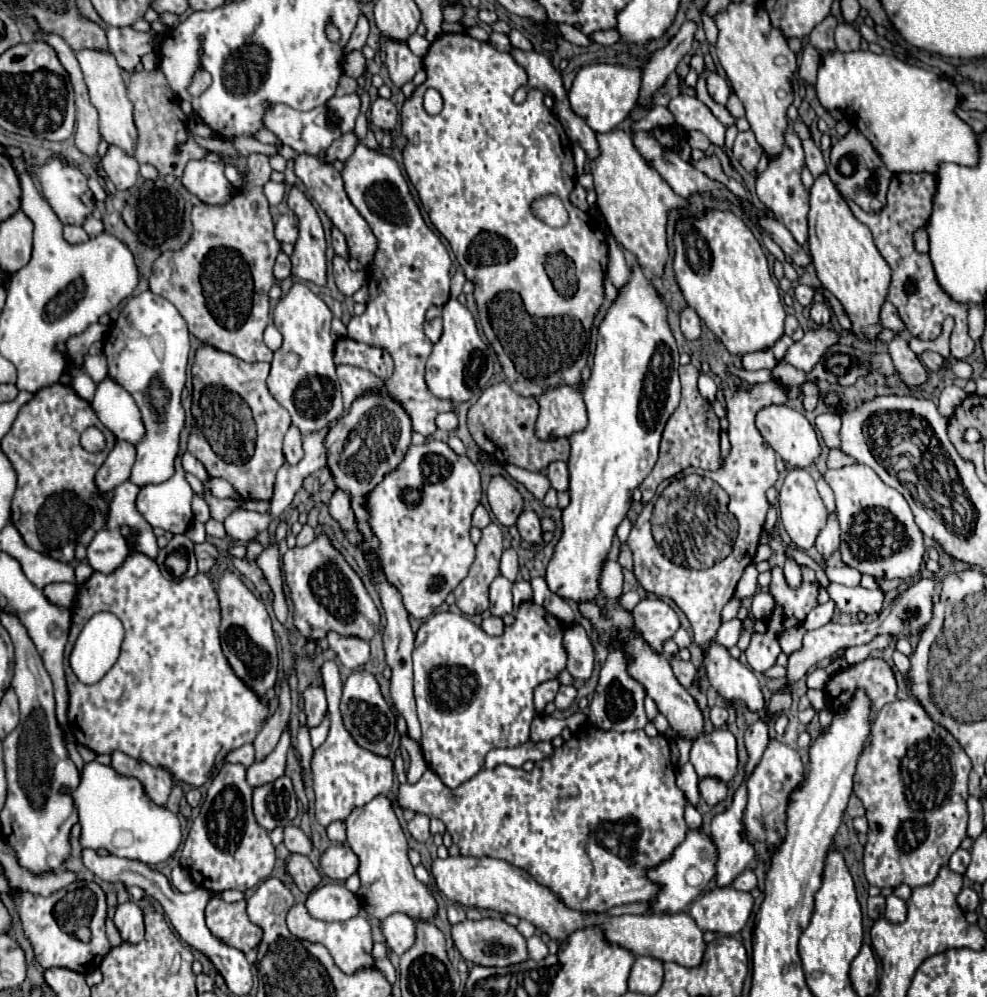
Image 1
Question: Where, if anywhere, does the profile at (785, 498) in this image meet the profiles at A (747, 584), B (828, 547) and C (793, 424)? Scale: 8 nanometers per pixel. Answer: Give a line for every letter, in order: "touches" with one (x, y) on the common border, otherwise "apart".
A: apart
B: touches (822, 529)
C: touches (799, 467)

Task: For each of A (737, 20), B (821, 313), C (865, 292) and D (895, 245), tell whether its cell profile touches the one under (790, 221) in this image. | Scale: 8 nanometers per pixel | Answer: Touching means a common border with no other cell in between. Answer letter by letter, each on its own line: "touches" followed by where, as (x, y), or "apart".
A: touches (782, 147)
B: apart
C: touches (807, 218)
D: apart

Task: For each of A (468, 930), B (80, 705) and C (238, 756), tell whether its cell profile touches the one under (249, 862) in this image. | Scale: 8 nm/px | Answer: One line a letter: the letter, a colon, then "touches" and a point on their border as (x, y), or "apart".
A: apart
B: touches (218, 769)
C: touches (236, 762)

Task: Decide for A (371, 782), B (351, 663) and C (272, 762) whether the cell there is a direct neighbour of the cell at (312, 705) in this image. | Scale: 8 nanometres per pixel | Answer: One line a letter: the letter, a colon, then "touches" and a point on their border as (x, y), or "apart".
A: touches (326, 700)
B: apart
C: apart

